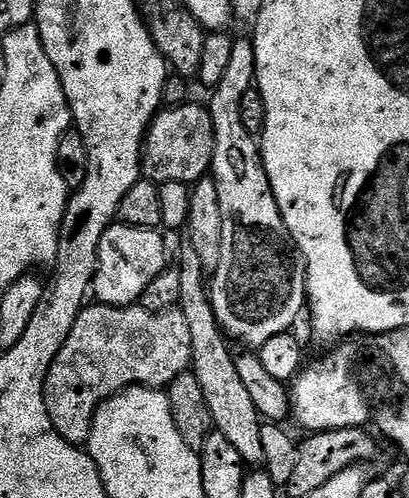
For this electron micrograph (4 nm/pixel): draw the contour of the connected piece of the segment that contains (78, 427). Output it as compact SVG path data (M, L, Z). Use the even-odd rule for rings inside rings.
M140 304L132 306L93 305L87 305L82 309L76 324L72 324L72 332L68 336L68 340L64 340L64 348L60 348L60 356L56 356L44 384L44 404L48 408L48 416L52 416L52 428L56 428L56 432L60 432L60 436L64 436L64 440L68 440L68 444L79 448L85 447L89 443L94 413L100 409L103 402L107 402L109 398L116 396L122 390L127 390L130 386L169 388L172 380L176 380L176 376L187 373L191 369L190 361L192 360L192 336L188 333L188 320L184 320L181 310L175 308L164 312L148 312Z

